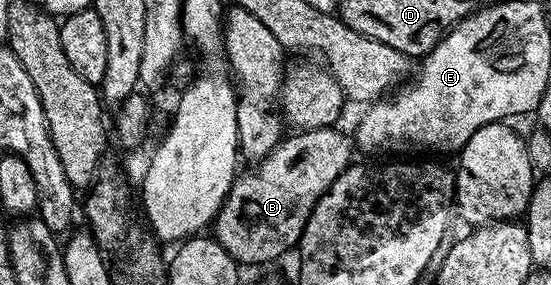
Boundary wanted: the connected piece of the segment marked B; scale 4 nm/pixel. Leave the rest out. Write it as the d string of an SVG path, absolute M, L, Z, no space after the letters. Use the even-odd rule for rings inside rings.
M331 127L293 132L293 137L285 136L263 161L249 168L252 169L249 173L241 172L233 181L228 198L216 216L214 237L241 266L264 265L267 261L276 261L287 249L295 250L299 246L306 219L310 219L310 211L314 211L318 199L332 186L334 179L338 179L338 175L342 175L344 169L353 164L353 138L338 130Z

